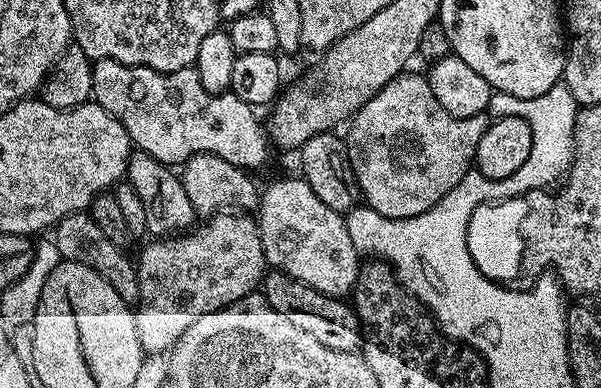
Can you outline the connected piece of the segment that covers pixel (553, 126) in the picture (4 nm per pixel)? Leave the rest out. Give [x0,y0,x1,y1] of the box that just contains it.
[488,82,579,194]

